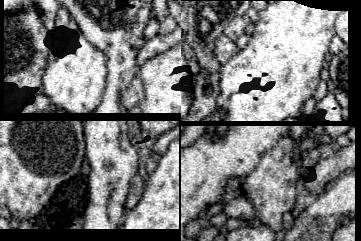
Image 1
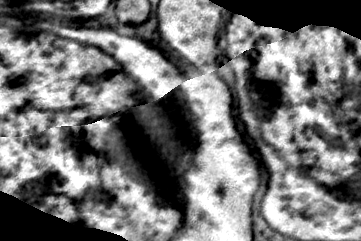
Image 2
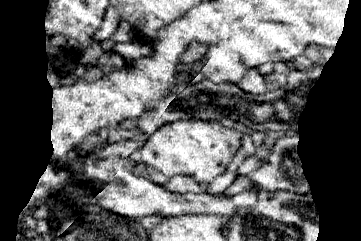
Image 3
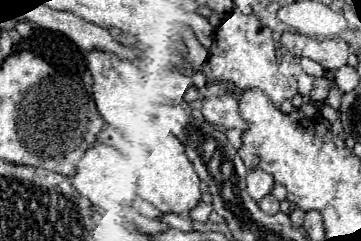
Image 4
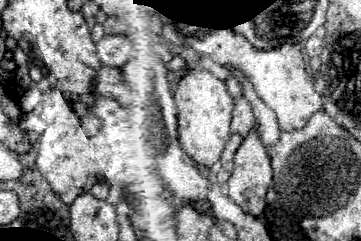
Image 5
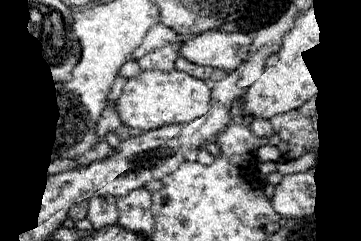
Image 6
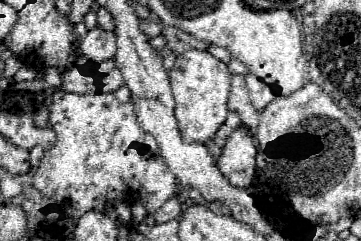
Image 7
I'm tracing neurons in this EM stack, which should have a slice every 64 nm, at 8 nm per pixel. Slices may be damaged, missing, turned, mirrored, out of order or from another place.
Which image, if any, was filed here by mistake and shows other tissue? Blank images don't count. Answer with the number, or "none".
2

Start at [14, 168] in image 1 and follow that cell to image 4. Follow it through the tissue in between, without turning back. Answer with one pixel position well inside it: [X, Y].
[26, 112]

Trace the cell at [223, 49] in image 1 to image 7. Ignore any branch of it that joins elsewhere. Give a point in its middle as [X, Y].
[99, 44]

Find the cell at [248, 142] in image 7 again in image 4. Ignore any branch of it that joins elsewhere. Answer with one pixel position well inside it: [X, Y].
[114, 92]

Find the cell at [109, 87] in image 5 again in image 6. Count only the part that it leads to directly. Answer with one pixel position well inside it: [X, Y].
[135, 210]

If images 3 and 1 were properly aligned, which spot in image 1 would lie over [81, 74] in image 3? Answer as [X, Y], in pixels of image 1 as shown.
[188, 239]

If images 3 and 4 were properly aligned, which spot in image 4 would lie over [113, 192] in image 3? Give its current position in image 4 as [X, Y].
[109, 86]

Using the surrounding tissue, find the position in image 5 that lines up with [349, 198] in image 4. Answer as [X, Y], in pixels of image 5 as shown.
[36, 7]

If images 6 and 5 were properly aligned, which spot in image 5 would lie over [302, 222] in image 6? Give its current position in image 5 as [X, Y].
[63, 219]

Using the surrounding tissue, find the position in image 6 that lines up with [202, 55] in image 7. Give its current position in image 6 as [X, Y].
[123, 100]

